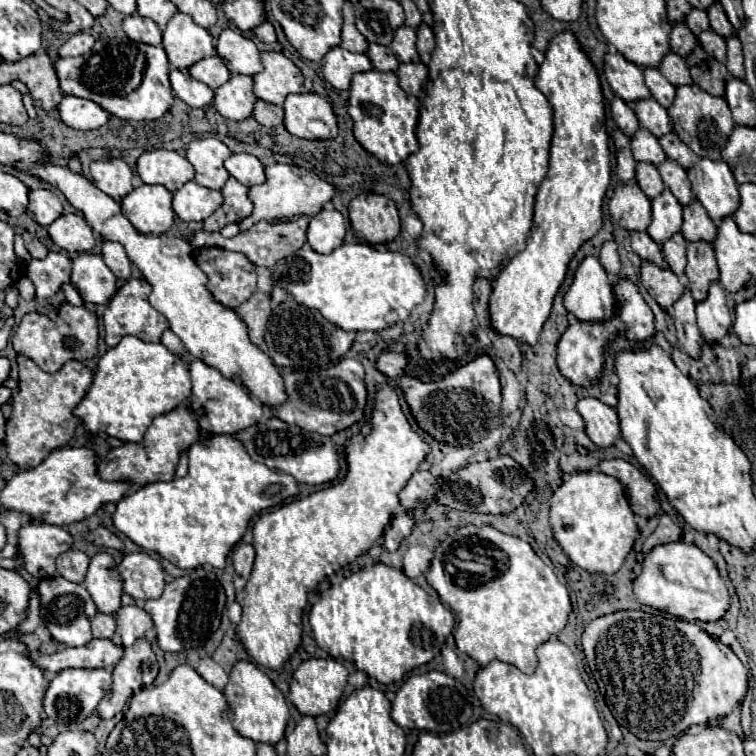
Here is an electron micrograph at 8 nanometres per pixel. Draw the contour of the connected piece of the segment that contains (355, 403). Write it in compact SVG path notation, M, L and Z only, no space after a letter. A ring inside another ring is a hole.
M342 358L338 364L318 372L284 372L282 378L284 390L288 390L288 402L282 402L280 406L270 406L270 412L288 424L332 436L358 422L364 414L364 368L356 358Z

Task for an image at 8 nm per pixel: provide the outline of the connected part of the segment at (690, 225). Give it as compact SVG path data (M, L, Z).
M692 200L692 204L684 206L684 224L682 234L688 242L714 242L716 238L716 224L708 218L704 206L698 200Z

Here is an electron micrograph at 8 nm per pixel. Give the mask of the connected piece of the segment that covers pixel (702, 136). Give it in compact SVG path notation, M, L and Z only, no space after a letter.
M678 86L674 104L668 108L674 122L676 136L698 156L708 160L720 160L720 152L726 146L728 136L734 130L734 120L724 98L714 98L698 86Z

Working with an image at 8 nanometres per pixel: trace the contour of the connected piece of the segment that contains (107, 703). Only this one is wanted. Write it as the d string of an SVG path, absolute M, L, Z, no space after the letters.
M140 638L134 646L124 648L124 656L112 670L112 690L98 704L98 716L102 720L114 718L136 688L152 684L158 674L156 656L146 638Z

